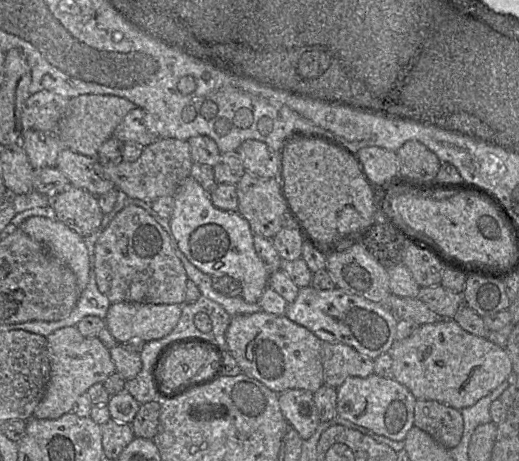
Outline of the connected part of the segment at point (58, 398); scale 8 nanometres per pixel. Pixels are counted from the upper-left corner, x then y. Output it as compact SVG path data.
M76 326L64 327L46 337L50 378L45 395L33 411L37 419L58 419L73 410L80 395L96 383L103 383L116 372L110 351L95 338L84 337Z

